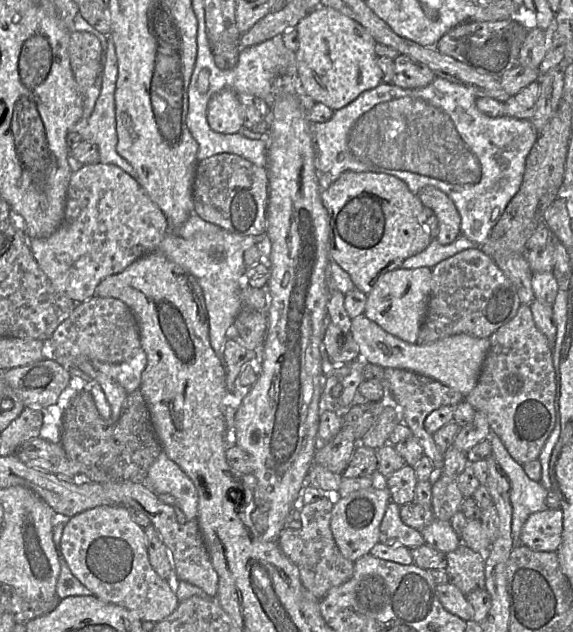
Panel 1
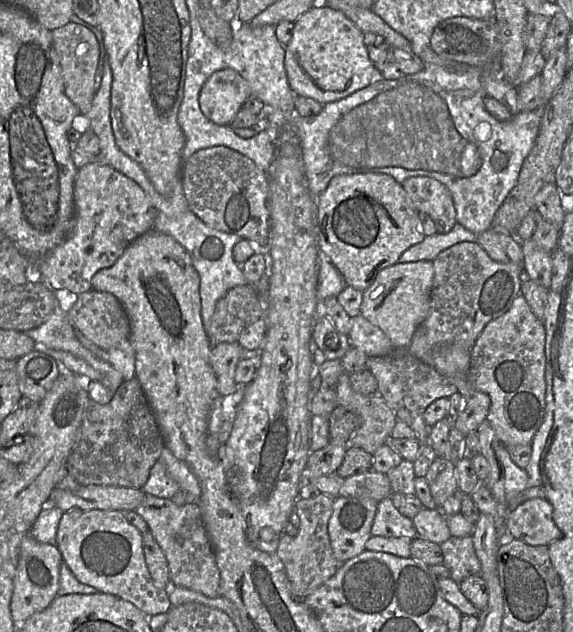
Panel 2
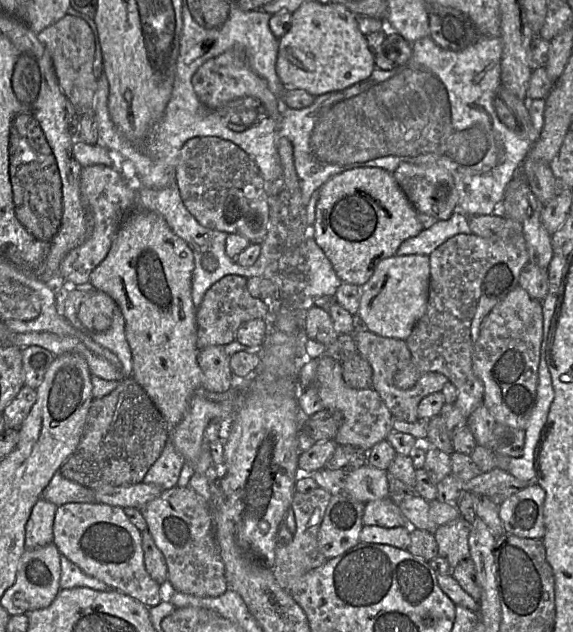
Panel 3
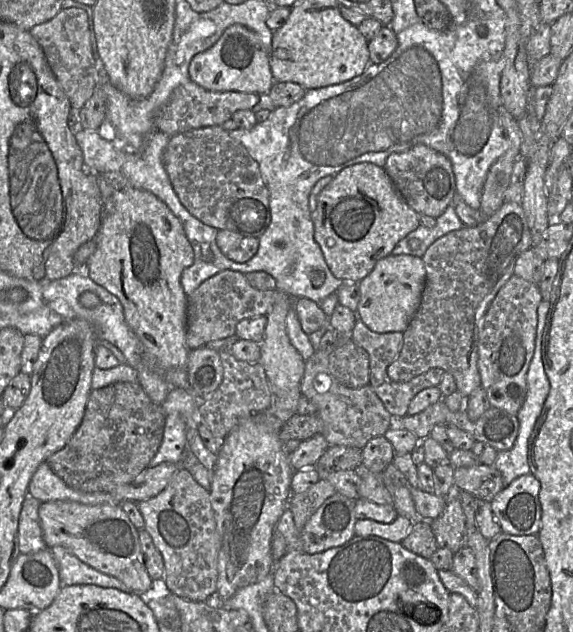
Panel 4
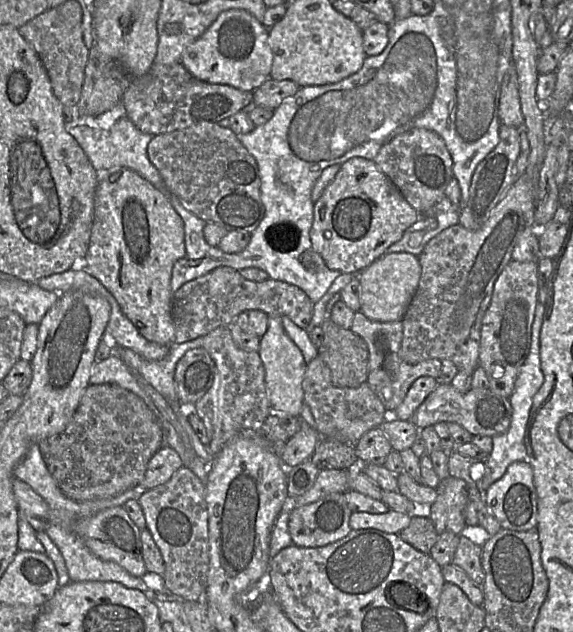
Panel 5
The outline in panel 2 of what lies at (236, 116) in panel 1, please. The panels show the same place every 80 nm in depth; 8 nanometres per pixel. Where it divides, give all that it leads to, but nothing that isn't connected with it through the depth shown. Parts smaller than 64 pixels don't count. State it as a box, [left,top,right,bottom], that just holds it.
[199,70,253,125]

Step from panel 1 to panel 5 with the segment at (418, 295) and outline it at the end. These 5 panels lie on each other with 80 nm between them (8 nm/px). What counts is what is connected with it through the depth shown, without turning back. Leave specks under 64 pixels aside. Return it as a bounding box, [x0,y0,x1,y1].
[357,252,421,321]

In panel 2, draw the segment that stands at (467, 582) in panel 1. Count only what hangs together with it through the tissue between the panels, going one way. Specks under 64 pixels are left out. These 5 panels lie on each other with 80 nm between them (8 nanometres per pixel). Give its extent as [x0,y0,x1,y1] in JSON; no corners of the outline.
[440,536,481,583]

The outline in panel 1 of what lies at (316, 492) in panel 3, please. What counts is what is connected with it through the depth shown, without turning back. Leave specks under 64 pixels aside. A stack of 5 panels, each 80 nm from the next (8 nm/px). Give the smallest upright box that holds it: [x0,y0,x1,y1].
[277,496,354,599]

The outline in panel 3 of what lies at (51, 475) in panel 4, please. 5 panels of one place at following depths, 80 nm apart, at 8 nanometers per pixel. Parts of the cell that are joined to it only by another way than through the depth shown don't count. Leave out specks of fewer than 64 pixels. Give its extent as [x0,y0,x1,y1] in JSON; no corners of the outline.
[41,472,95,506]

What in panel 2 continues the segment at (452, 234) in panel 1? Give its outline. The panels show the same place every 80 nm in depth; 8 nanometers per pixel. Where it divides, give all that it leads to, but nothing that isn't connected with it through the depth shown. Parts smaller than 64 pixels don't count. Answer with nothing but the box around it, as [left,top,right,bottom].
[402,176,457,234]

